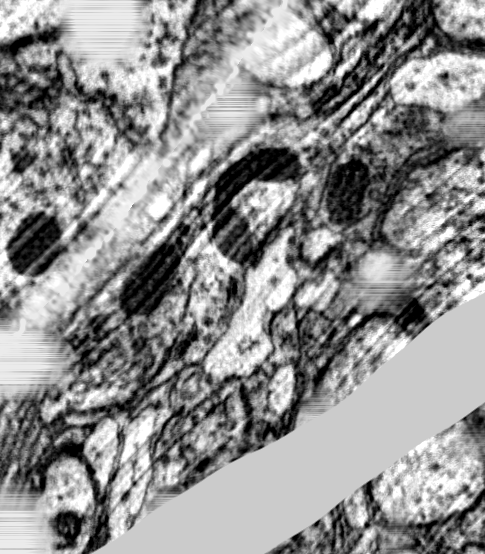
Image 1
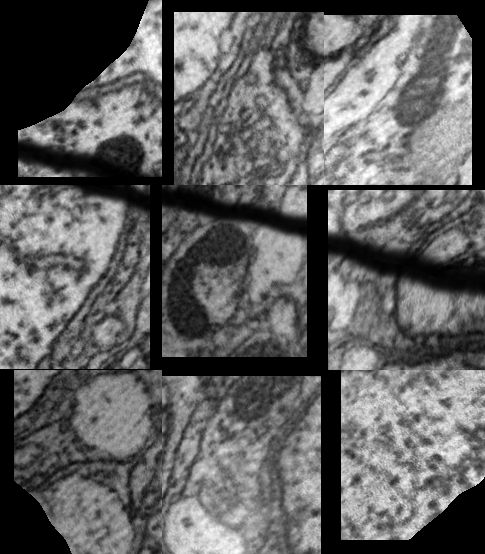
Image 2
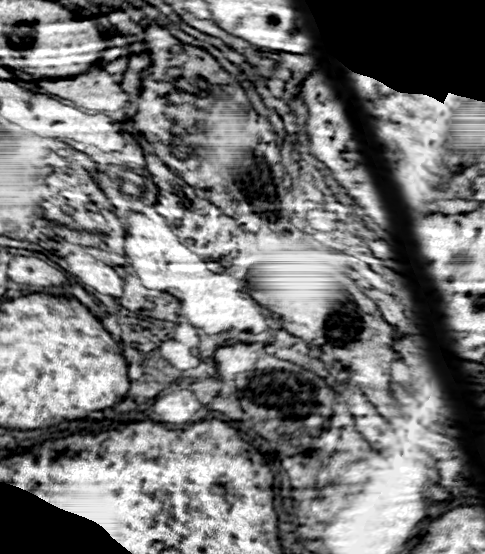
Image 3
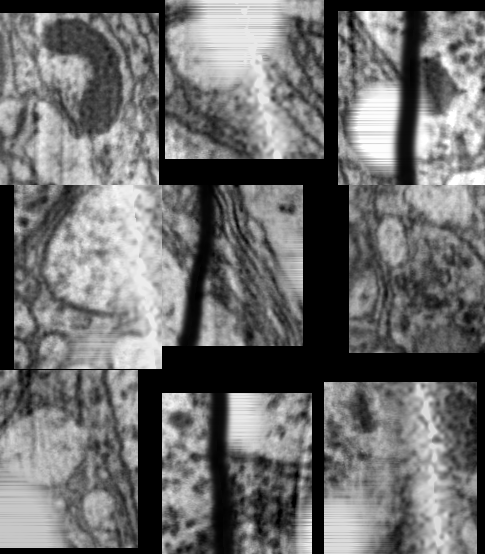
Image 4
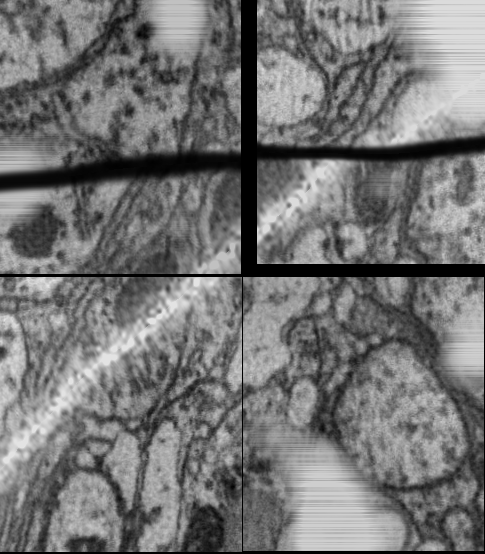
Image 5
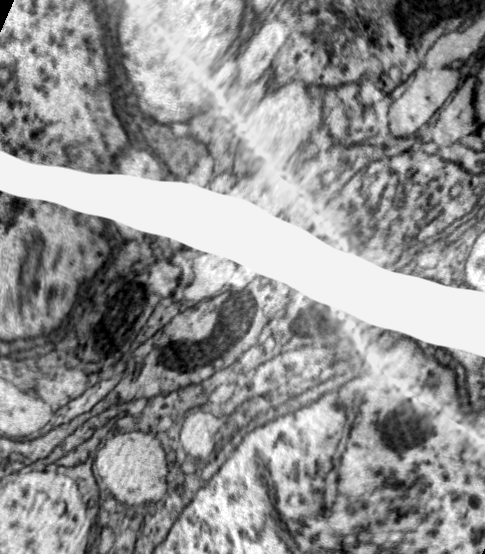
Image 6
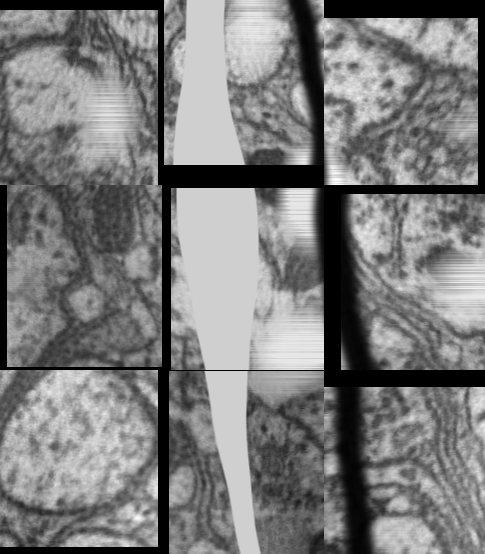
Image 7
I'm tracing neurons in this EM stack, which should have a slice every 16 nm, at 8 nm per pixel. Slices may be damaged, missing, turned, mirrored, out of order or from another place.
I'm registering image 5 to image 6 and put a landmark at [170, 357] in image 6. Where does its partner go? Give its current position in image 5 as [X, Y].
[287, 174]

